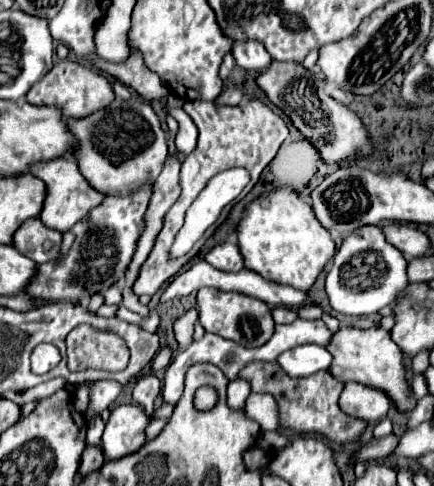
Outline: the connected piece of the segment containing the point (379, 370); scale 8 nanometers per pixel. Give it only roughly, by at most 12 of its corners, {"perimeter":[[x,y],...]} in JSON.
{"perimeter":[[339,326],[325,346],[341,382],[415,406],[403,356],[383,328]]}

